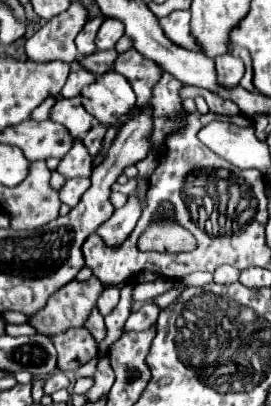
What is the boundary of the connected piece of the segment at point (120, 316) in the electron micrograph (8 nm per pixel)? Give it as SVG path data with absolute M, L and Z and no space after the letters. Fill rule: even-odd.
M128 282L128 284L122 286L118 306L110 312L110 316L104 318L106 320L106 328L108 328L108 336L106 336L106 340L102 340L102 344L98 344L98 348L106 348L108 350L110 344L114 344L114 340L118 340L122 336L122 326L124 326L124 322L128 320L128 316L132 312L132 304L134 304L132 292L134 292L136 284L138 282Z

